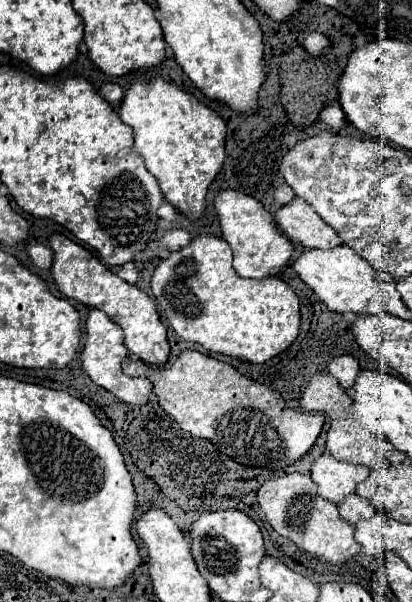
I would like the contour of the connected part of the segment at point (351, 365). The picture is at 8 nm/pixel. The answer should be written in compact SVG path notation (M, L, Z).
M344 355L344 357L336 357L336 359L328 365L328 373L338 379L338 383L342 385L342 389L348 391L348 389L354 387L356 377L358 377L358 373L360 373L360 367L358 367L356 357Z

